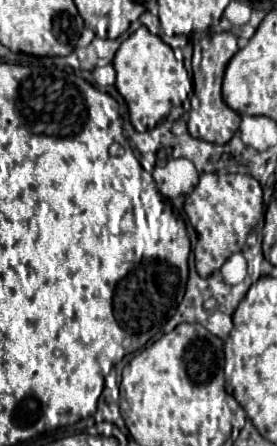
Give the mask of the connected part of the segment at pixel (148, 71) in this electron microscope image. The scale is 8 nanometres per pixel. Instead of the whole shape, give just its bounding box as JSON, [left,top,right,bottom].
[112,25,193,131]

